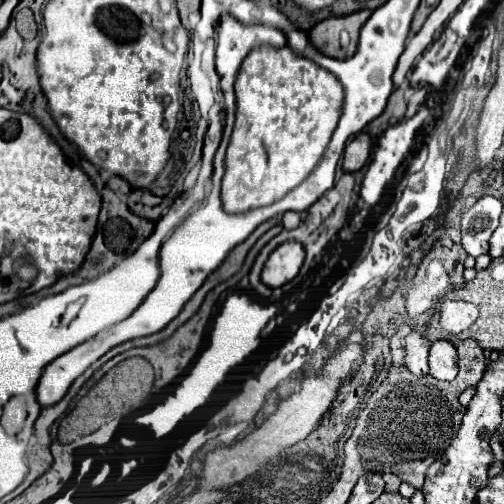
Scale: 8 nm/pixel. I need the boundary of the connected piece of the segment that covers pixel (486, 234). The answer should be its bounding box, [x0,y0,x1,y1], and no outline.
[462,195,502,257]

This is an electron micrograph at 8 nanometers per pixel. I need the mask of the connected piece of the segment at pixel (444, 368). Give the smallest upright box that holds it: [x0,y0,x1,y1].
[428,341,458,381]

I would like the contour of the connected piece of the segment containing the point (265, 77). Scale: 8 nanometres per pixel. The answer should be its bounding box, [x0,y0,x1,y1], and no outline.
[222,45,344,213]

